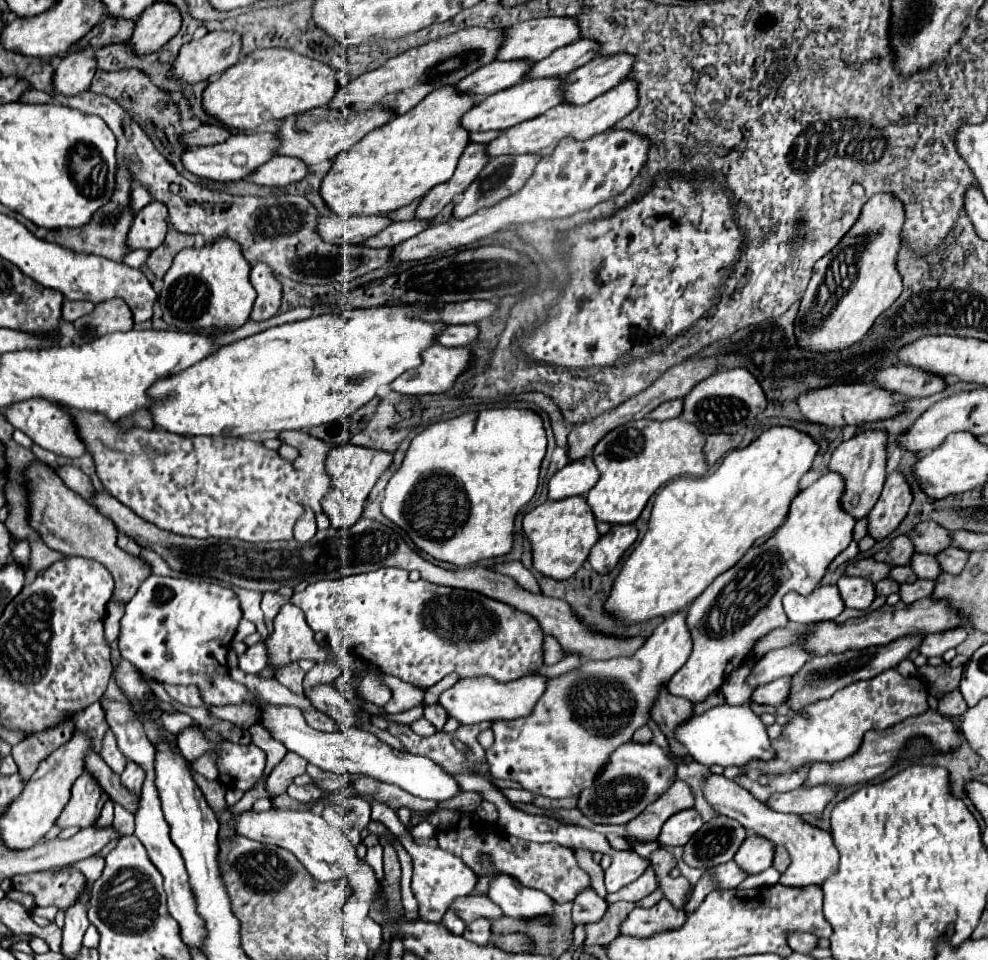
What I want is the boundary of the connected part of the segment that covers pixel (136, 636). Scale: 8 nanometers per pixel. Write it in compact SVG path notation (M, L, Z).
M150 575L140 587L138 593L126 605L126 613L122 617L122 631L120 631L120 653L128 659L140 673L160 681L160 683L174 683L174 685L198 685L204 705L232 705L232 703L250 703L252 693L234 683L228 675L226 655L230 651L232 637L236 633L238 621L242 619L238 595L222 585L216 583L202 583L178 577L162 577Z

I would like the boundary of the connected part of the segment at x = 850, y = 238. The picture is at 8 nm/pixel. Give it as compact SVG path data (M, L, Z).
M876 193L866 201L860 211L860 217L852 225L852 229L842 237L838 247L834 247L828 255L816 261L810 285L802 297L800 311L796 317L796 339L798 345L812 351L838 351L860 341L866 331L872 327L874 319L884 313L902 293L902 275L896 267L896 257L902 243L902 227L904 227L904 203L894 193Z

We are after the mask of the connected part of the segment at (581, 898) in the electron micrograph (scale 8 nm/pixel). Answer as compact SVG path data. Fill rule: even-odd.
M586 887L572 901L572 921L574 925L594 923L604 915L606 907L608 903L592 887Z

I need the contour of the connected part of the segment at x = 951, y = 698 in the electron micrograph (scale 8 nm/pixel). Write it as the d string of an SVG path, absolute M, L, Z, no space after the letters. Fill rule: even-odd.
M952 691L952 693L944 695L942 701L938 703L938 713L944 717L962 717L966 709L968 709L968 705L964 703L960 691Z

